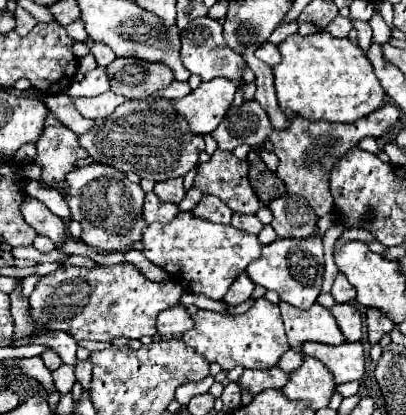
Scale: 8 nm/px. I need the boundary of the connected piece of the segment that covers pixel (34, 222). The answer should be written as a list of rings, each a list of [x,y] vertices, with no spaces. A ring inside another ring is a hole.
[[[31,198],[31,200],[25,200],[21,204],[21,214],[25,218],[25,222],[41,236],[47,236],[51,238],[57,246],[67,238],[67,230],[65,230],[65,224],[59,216],[55,216],[43,202]]]

